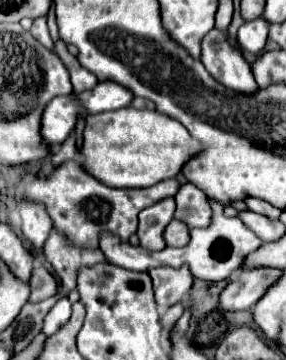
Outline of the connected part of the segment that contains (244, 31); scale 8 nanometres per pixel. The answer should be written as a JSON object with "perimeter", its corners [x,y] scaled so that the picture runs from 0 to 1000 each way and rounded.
{"perimeter":[[[920,50],[878,56],[836,78],[829,117],[850,139],[906,150],[906,144],[920,144],[920,128],[934,117],[934,89],[941,89],[941,67],[920,61]]]}

